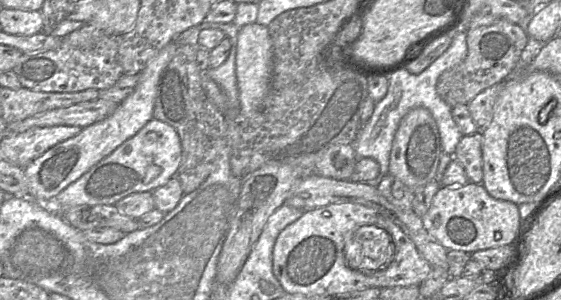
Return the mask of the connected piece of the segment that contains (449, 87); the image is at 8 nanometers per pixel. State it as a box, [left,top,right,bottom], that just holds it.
[436,20,529,107]

